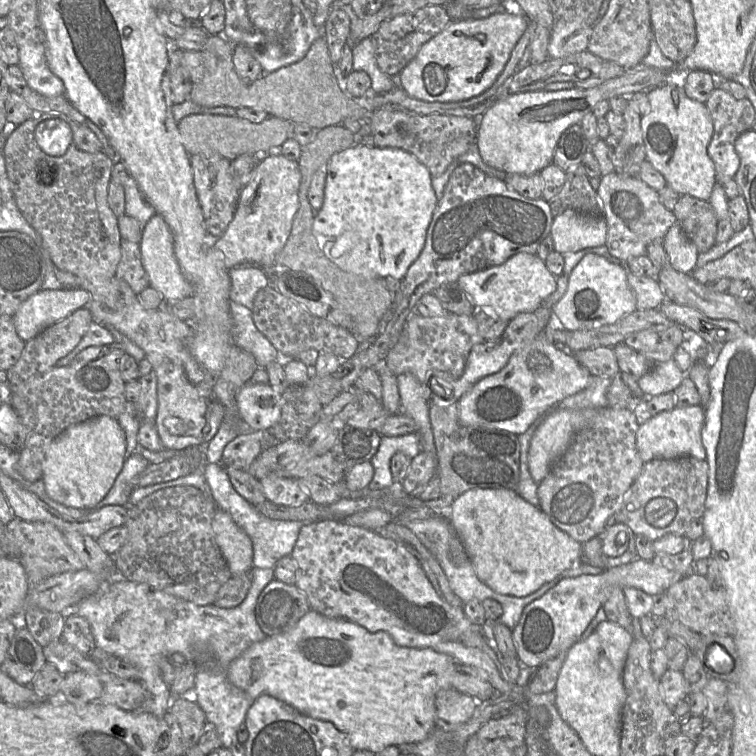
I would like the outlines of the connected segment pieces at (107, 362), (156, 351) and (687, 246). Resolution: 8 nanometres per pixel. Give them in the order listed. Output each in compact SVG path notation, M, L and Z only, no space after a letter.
M117 342L91 346L81 351L67 366L55 366L12 386L12 393L24 398L36 414L36 425L20 450L17 464L17 470L25 480L34 482L42 478L45 453L53 439L64 430L99 415L117 419L123 412L127 400L120 361L125 354Z
M56 266L55 274L63 288L83 289L91 294L91 301L85 308L90 311L93 322L105 328L112 326L145 352L157 377L155 426L164 449L205 447L224 420L225 409L213 394L217 377L203 367L189 350L194 332L191 323L176 318L164 307L157 310L144 308L130 286L115 276L107 281L89 281L60 271Z
M677 222L669 228L662 243L669 262L675 270L691 274L697 268L699 252Z

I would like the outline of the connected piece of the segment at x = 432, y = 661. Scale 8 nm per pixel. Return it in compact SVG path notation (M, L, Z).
M310 610L298 623L287 632L266 636L260 642L253 643L240 656L234 659L228 668L228 680L232 685L241 689L255 700L261 695L270 695L298 710L300 713L318 720L333 723L348 739L355 750L363 750L376 754L386 747L402 744L417 743L425 740L435 726L436 694L443 689L452 688L451 675L455 660L447 654L436 652L431 648L408 648L398 646L391 636L384 631L371 633L365 628L345 619L334 619Z

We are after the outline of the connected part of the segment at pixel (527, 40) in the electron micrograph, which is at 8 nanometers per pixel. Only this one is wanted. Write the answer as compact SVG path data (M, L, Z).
M528 21L528 26L525 32L523 33L521 38L515 45L514 49L512 50L510 58L507 61L503 71L495 80L494 86L503 85L508 78L513 77L516 73L520 72L530 63L539 64L546 61L547 59L552 59L548 57L548 44L550 41L550 36L551 36L551 30L533 21Z

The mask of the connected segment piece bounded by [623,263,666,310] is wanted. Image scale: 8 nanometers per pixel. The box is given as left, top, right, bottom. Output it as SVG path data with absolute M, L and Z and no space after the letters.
M623 263L627 280L636 298L639 310L658 309L666 300L662 286L657 280L635 275L627 263Z

